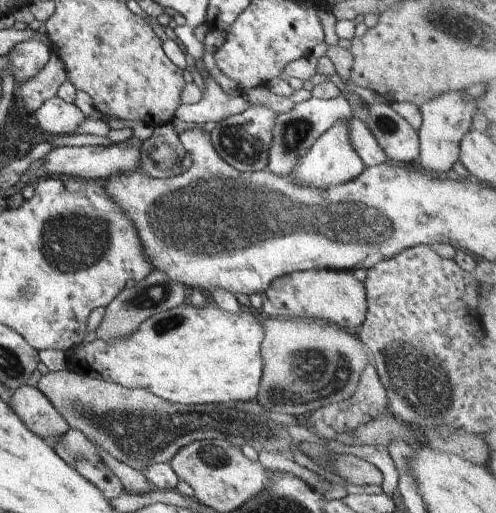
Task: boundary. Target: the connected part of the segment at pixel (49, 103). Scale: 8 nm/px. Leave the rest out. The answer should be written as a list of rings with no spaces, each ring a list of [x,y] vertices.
[[[58,95],[45,100],[34,115],[37,126],[51,135],[73,134],[89,118],[75,103],[69,103]]]

